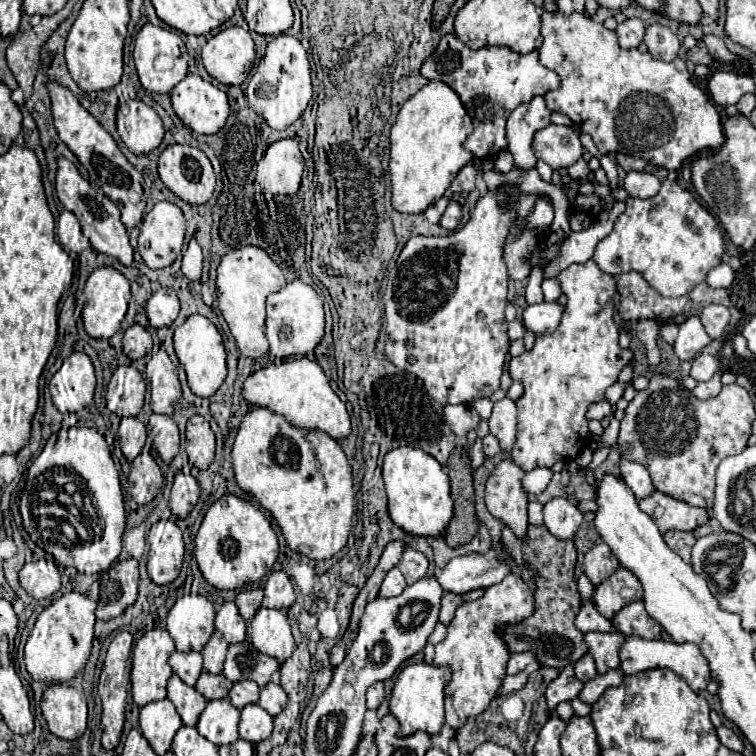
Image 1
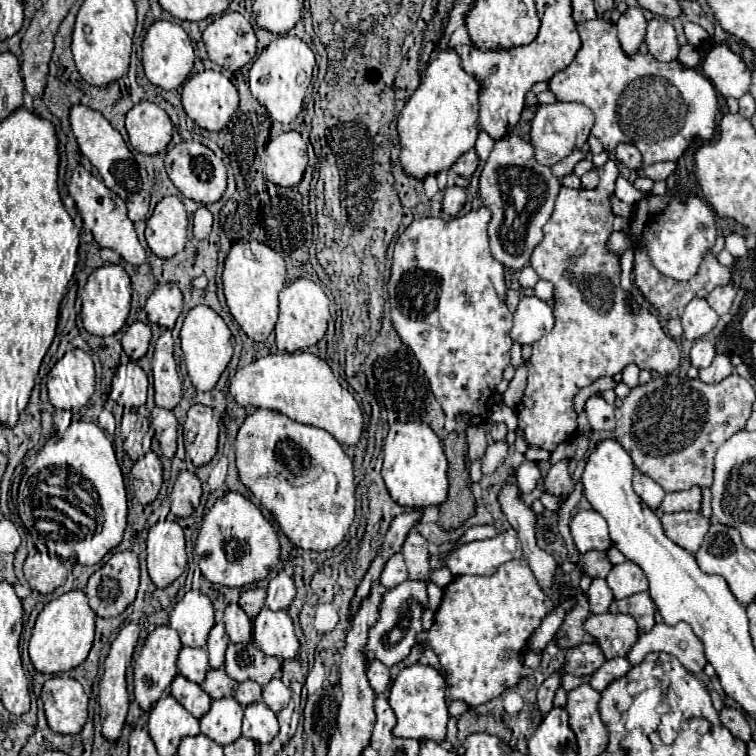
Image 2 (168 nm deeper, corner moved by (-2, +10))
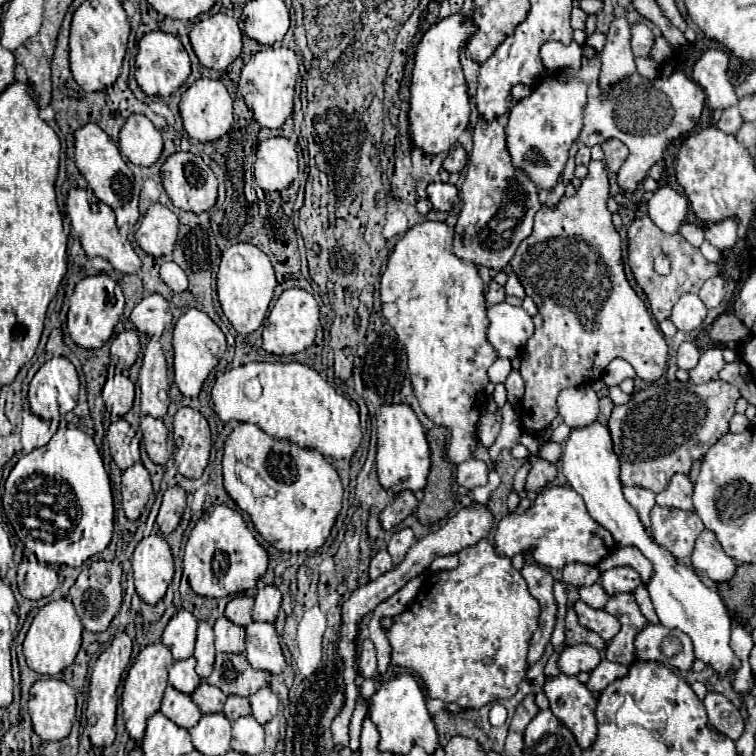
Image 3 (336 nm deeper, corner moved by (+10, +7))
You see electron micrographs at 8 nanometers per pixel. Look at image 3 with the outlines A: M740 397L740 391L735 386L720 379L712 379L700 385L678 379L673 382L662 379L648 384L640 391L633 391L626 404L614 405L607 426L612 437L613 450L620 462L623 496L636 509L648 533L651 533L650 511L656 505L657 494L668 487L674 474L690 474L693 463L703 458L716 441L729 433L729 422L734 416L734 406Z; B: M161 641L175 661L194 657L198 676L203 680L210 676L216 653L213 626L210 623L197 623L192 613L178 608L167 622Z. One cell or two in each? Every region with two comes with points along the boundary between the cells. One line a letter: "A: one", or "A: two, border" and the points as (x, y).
A: two, border (623, 487), (628, 485), (645, 487), (656, 495)
B: two, border (197, 623), (195, 640), (193, 656)

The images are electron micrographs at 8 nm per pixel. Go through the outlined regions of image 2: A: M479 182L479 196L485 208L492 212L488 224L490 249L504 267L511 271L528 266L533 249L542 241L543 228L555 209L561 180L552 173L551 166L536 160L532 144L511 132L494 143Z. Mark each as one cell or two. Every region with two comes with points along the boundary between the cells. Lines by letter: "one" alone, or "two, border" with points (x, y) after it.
A: one

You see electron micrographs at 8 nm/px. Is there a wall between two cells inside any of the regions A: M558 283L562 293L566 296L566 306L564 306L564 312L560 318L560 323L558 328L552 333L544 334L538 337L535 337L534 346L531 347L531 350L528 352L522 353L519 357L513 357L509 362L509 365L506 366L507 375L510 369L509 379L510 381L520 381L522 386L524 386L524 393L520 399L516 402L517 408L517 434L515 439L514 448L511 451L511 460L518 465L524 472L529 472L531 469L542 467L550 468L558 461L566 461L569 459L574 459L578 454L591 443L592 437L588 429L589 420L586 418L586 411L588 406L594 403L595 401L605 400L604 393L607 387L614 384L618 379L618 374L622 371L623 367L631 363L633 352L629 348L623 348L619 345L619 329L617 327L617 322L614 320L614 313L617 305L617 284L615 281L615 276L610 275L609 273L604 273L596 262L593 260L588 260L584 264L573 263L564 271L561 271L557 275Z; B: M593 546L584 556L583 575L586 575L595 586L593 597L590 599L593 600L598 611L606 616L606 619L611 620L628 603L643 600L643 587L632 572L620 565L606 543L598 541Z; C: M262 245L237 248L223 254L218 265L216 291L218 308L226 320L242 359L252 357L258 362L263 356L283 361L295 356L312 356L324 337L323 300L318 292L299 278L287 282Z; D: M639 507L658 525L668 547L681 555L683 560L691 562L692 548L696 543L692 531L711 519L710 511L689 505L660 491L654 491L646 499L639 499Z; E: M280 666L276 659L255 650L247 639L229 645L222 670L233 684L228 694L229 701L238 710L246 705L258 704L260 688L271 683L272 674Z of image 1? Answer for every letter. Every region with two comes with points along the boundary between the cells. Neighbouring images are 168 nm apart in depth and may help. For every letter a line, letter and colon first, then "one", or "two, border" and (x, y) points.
A: one
B: two, border (620, 565), (612, 574), (595, 586)
C: two, border (287, 283), (279, 290), (274, 291), (266, 299), (264, 334), (268, 341), (268, 355)
D: two, border (691, 532), (689, 530), (670, 529), (663, 534)
E: two, border (232, 683), (237, 680), (248, 679), (253, 680), (259, 688)

